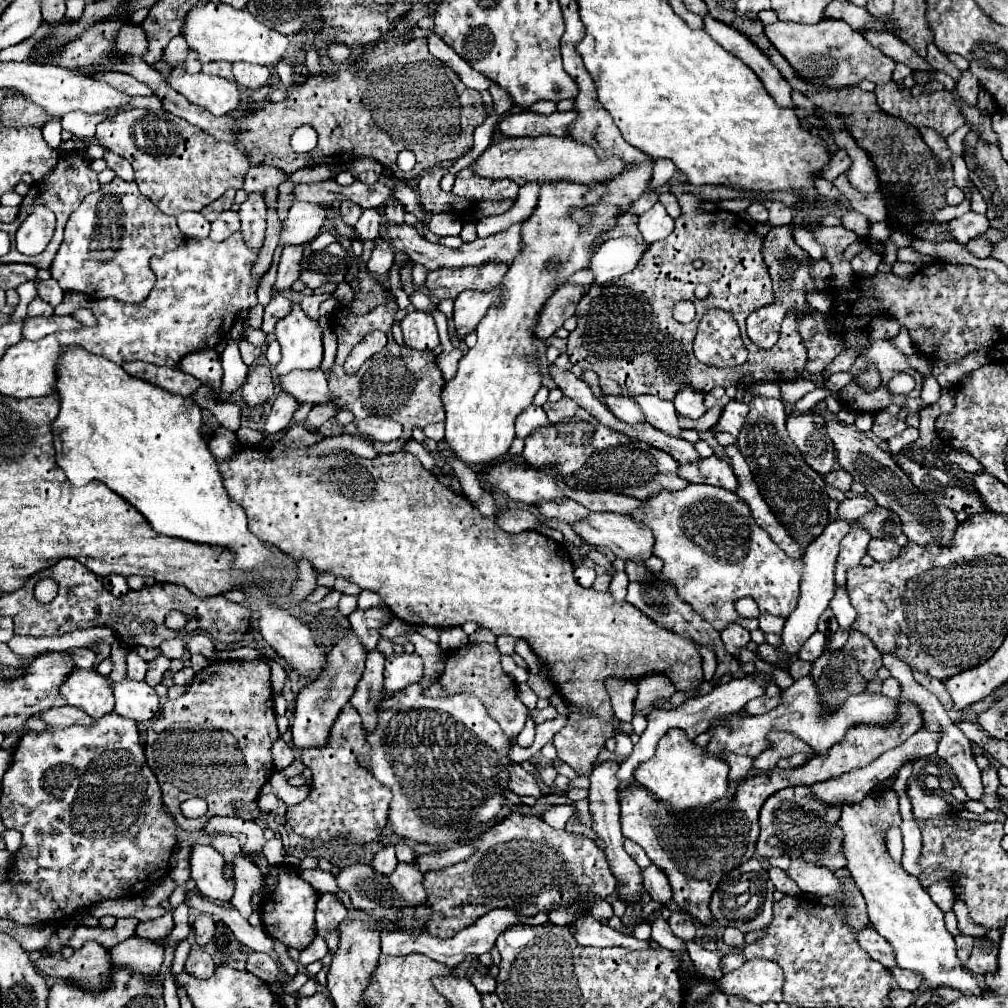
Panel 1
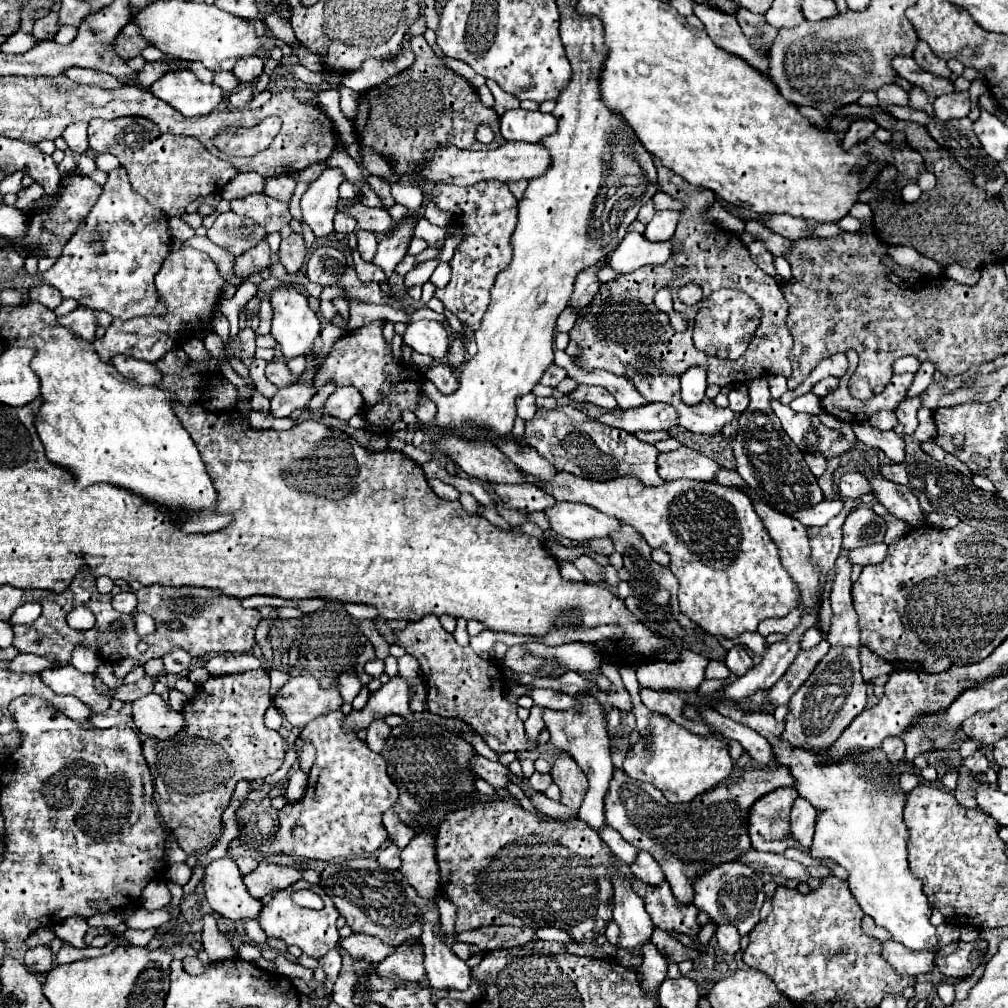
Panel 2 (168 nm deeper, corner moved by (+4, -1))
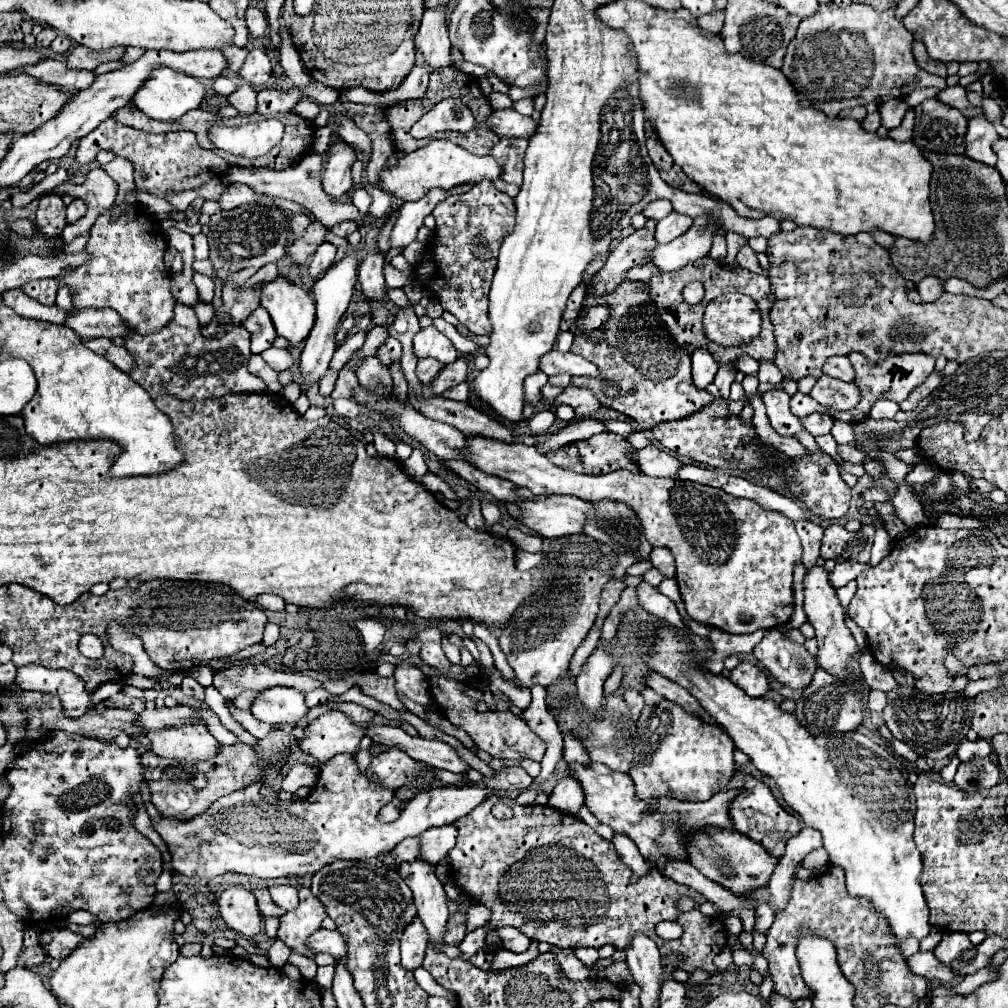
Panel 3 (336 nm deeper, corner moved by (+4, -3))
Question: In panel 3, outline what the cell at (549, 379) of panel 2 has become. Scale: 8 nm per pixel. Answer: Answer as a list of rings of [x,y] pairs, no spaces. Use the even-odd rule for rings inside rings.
[[[536,372],[536,376],[528,376],[524,382],[524,402],[526,404],[538,404],[542,400],[540,388],[548,384],[548,376],[544,372]]]

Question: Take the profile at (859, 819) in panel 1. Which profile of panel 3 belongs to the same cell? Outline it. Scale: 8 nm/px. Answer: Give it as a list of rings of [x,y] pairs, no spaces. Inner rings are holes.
[[[664,628],[656,632],[656,642],[644,648],[646,652],[644,662],[650,664],[654,672],[686,688],[700,702],[700,706],[710,716],[714,716],[716,722],[720,722],[720,726],[734,740],[736,748],[748,754],[748,758],[760,772],[776,780],[788,806],[794,808],[806,824],[820,830],[824,838],[824,848],[830,858],[828,862],[832,866],[840,866],[846,872],[846,888],[850,896],[868,900],[872,908],[888,920],[890,930],[896,936],[900,938],[912,936],[918,940],[928,936],[932,926],[928,922],[928,906],[924,900],[924,892],[918,884],[922,872],[922,860],[912,840],[916,798],[912,784],[908,780],[904,758],[898,756],[892,750],[892,746],[880,744],[878,740],[872,740],[862,732],[844,732],[844,734],[832,732],[824,736],[808,734],[796,722],[796,716],[782,712],[774,700],[752,698],[740,686],[732,684],[728,678],[702,670],[698,664],[692,662],[690,656],[692,650],[694,648],[690,642],[678,640],[678,636],[672,630]]]

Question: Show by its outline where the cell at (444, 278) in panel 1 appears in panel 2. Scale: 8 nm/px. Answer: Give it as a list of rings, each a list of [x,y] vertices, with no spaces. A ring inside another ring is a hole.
[[[486,180],[466,188],[452,184],[436,184],[432,188],[432,202],[444,212],[452,212],[464,234],[462,242],[454,250],[452,260],[448,262],[452,268],[450,284],[442,290],[436,290],[436,298],[440,298],[444,308],[454,312],[472,330],[478,330],[480,320],[490,302],[490,288],[494,284],[494,278],[500,270],[508,266],[512,258],[510,236],[518,222],[518,200],[512,196],[504,182]]]

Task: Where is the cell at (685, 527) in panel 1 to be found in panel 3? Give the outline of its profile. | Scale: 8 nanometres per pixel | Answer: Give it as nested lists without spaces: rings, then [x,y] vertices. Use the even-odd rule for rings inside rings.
[[[482,436],[468,438],[470,460],[482,472],[492,476],[500,476],[510,480],[516,486],[528,488],[536,496],[576,496],[586,502],[600,500],[616,500],[628,504],[644,524],[644,536],[652,546],[670,548],[676,558],[676,582],[680,586],[680,596],[686,606],[686,612],[692,620],[702,622],[706,626],[720,628],[730,634],[752,634],[760,628],[776,628],[790,620],[794,612],[792,600],[792,570],[796,564],[802,564],[802,546],[798,534],[794,530],[794,522],[784,514],[768,512],[760,508],[752,500],[740,500],[720,492],[716,488],[708,488],[704,484],[672,480],[672,478],[652,478],[644,474],[634,474],[628,470],[616,470],[606,476],[586,476],[576,474],[572,470],[564,470],[554,466],[544,454],[540,454],[534,446],[526,444],[502,444],[498,440],[488,440]],[[742,616],[750,616],[750,620],[742,620]]]

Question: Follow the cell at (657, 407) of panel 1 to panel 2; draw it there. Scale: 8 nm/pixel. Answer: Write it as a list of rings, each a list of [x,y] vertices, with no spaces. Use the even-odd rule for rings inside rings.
[[[560,350],[554,352],[554,364],[564,368],[568,378],[576,380],[578,384],[604,386],[610,394],[614,394],[614,398],[618,400],[618,406],[622,410],[644,406],[644,398],[640,398],[640,394],[636,394],[636,388],[624,376],[616,376],[608,370],[584,370],[576,364],[576,360],[572,356],[568,356],[566,352],[560,352]]]

